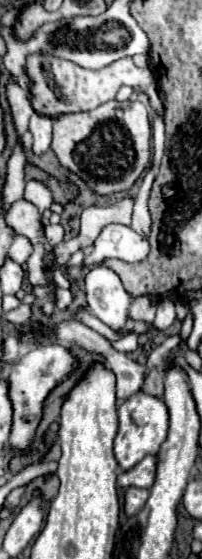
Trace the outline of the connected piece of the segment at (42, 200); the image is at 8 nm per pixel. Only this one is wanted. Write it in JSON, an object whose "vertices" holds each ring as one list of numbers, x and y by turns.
{"vertices":[[29,180,25,186,25,200,31,202,33,206,37,206,41,220,43,220,43,212,53,204,53,196,51,196,51,188,45,186,39,180]]}

